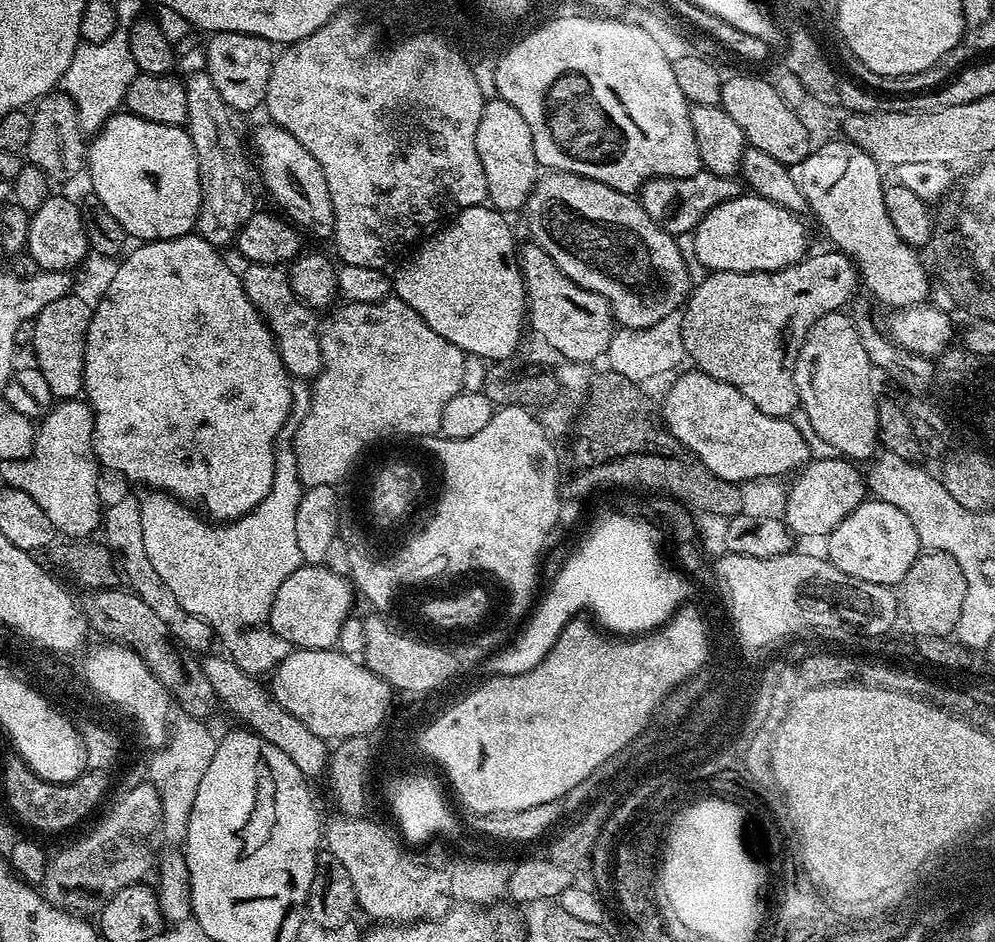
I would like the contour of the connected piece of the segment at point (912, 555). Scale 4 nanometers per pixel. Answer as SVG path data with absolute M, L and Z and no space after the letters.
M865 498L854 511L846 514L846 518L842 518L842 522L838 522L836 529L826 538L826 544L828 544L827 559L832 561L835 568L842 570L842 574L850 574L850 578L862 578L862 582L889 586L896 586L896 583L899 585L904 581L910 566L914 566L917 556L922 551L918 530L914 530L914 522L910 522L908 515L898 510L898 506L890 506L890 502L886 502L883 498L876 500Z

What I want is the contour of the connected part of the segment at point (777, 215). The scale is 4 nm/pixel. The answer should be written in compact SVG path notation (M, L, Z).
M741 194L714 206L698 222L690 236L692 256L708 272L773 272L797 264L809 251L808 232L800 220L789 208L755 194Z

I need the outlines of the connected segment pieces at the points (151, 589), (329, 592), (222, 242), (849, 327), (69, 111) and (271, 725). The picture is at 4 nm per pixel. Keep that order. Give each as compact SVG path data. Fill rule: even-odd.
M124 496L121 500L116 500L112 505L105 507L102 512L102 537L103 543L109 552L112 553L119 571L128 579L127 587L135 592L140 598L158 614L159 618L166 624L171 635L175 637L181 645L192 651L192 654L208 654L213 651L214 633L212 627L202 618L190 614L174 598L174 590L162 582L162 577L158 575L158 570L154 570L154 565L150 563L150 558L146 555L146 545L142 543L142 510L140 500L137 497Z
M304 564L274 594L267 627L296 648L336 648L342 622L353 615L354 585L348 576L339 576L324 564Z
M208 71L192 72L188 77L183 77L182 83L186 90L186 127L190 142L194 142L194 154L198 154L200 213L196 216L196 228L206 242L210 242L217 250L224 250L227 244L229 247L235 241L240 227L258 208L247 180L250 156L245 141L244 144L240 141L240 132L232 121L233 110L222 99L222 94L218 94Z
M841 310L839 312L831 312L822 318L818 318L818 322L814 322L814 326L806 334L806 338L800 347L800 353L796 359L794 366L794 382L796 383L796 393L800 399L799 407L806 414L806 418L810 418L810 426L814 426L814 434L818 434L818 438L822 438L822 442L826 442L830 446L834 446L834 450L841 457L847 458L853 462L861 462L860 460L868 460L875 454L876 448L878 452L878 445L880 444L880 427L878 426L878 410L876 405L878 403L878 395L872 389L872 375L874 369L870 358L866 354L865 348L862 346L862 338L858 338L858 330L856 329L855 319L851 315L847 316L847 311Z
M53 90L48 95L41 96L34 105L31 118L30 142L26 149L27 163L38 166L38 170L45 172L52 182L72 180L79 172L81 175L86 168L86 136L81 131L79 112L71 97L61 90Z
M205 655L202 663L206 677L210 678L210 683L214 686L217 701L221 705L224 703L234 715L240 716L239 723L243 727L266 738L266 742L278 746L278 750L282 750L282 754L286 754L286 758L290 758L290 762L294 762L294 766L298 766L298 770L302 770L304 776L323 777L330 755L330 748L326 741L310 731L309 727L302 726L302 722L298 722L298 718L294 718L294 714L290 714L290 710L282 710L282 706L278 706L278 702L272 697L271 691L265 685L263 688L257 677L242 670L232 661L231 656L216 655Z

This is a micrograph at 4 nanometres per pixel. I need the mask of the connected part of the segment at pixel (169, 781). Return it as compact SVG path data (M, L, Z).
M184 718L176 726L174 742L162 756L154 756L147 772L149 781L155 786L162 803L161 835L170 842L169 845L181 845L189 826L189 814L193 809L194 797L198 794L199 783L206 774L206 766L214 758L217 737L210 735L209 725L199 726L198 723Z

